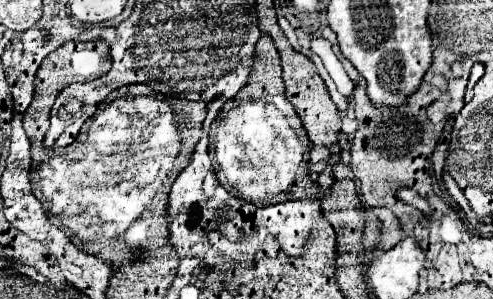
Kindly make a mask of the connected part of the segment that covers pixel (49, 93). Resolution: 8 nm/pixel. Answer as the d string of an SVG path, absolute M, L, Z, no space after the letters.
M104 40L90 42L66 42L56 52L52 52L40 66L36 76L36 94L30 108L24 114L24 130L32 142L32 148L44 148L44 136L50 126L50 108L54 106L56 96L74 82L92 82L104 76L112 68L110 46Z

